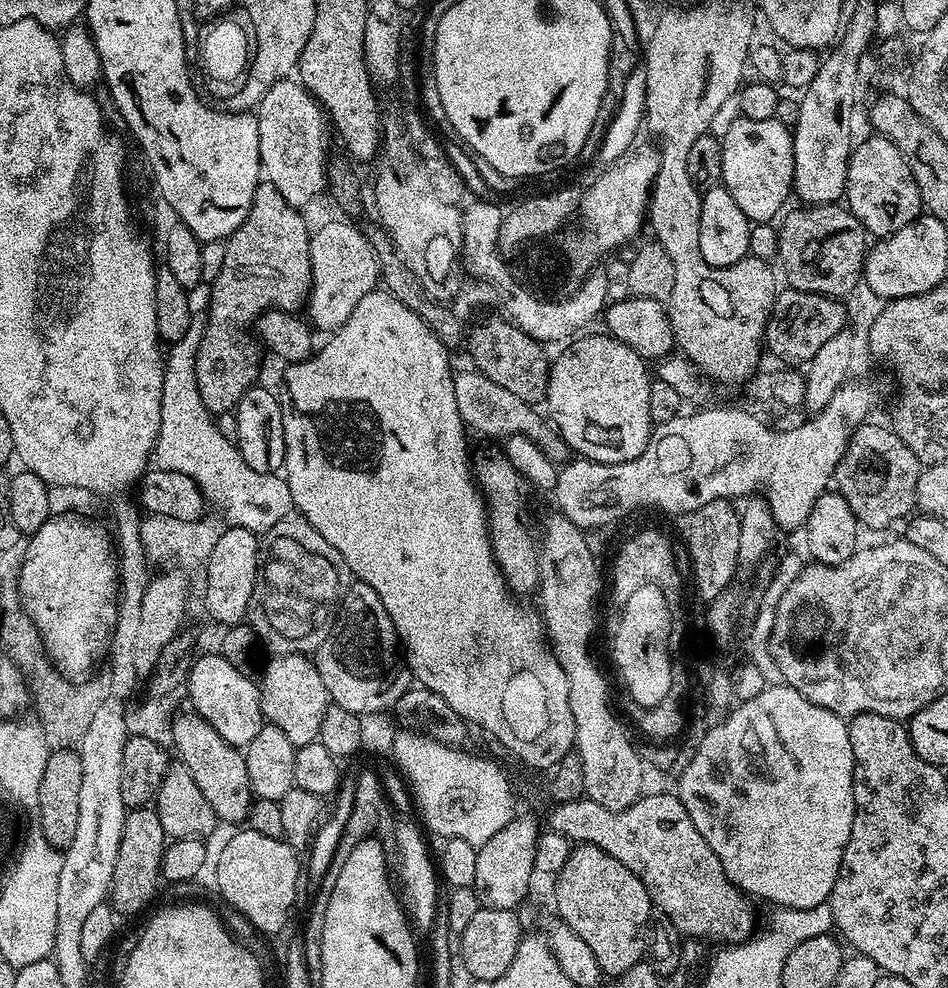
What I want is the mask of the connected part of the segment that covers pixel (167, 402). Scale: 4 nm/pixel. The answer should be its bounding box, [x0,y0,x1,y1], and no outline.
[154,284,294,534]

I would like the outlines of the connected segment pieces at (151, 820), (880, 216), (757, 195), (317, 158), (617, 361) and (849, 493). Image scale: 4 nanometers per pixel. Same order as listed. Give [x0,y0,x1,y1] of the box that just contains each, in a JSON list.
[[110,807,166,917],[844,134,922,238],[722,118,794,224],[256,80,328,208],[547,335,654,464],[834,422,922,528]]

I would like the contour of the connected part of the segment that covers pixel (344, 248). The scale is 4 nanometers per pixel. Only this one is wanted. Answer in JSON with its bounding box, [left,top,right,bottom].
[306,220,381,329]

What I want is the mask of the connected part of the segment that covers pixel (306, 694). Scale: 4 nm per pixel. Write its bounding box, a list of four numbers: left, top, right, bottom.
[258,652,330,748]

